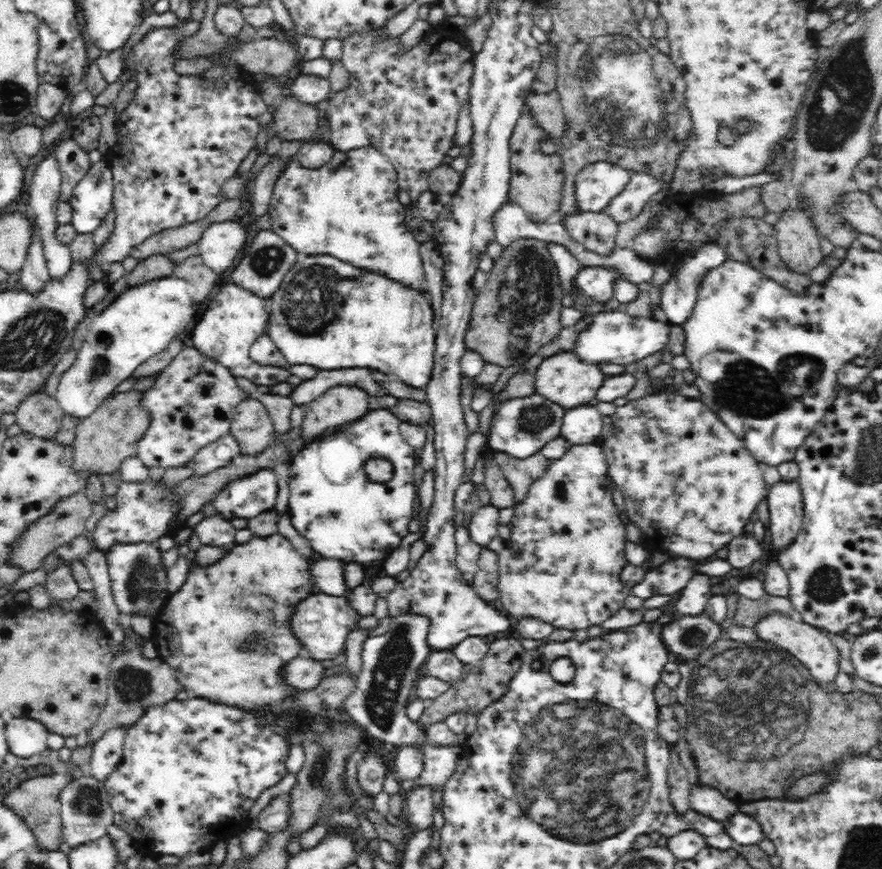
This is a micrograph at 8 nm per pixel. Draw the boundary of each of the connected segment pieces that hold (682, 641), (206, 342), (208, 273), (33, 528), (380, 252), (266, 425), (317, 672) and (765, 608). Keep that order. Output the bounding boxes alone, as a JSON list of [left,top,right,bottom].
[[660,614,719,661],[190,284,290,387],[171,255,218,302],[6,491,92,572],[267,147,426,294],[230,396,275,454],[279,654,326,690],[728,594,802,628]]

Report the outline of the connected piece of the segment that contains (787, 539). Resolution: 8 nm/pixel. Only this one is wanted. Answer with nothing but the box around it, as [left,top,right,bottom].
[766,480,804,551]

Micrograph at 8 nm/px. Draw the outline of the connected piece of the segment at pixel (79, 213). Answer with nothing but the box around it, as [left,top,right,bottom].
[70,160,113,233]

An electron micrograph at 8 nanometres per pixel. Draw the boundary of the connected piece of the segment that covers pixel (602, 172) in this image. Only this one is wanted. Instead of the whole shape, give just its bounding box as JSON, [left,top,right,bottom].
[574,161,631,212]

